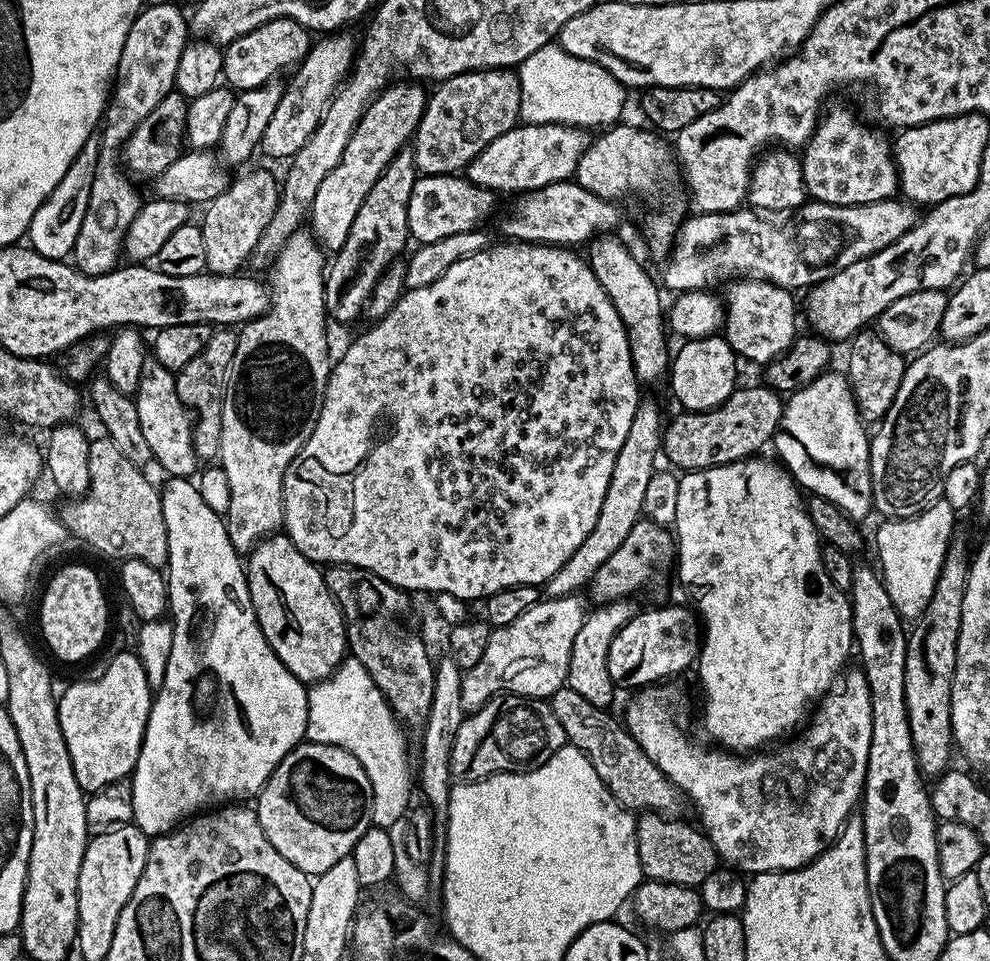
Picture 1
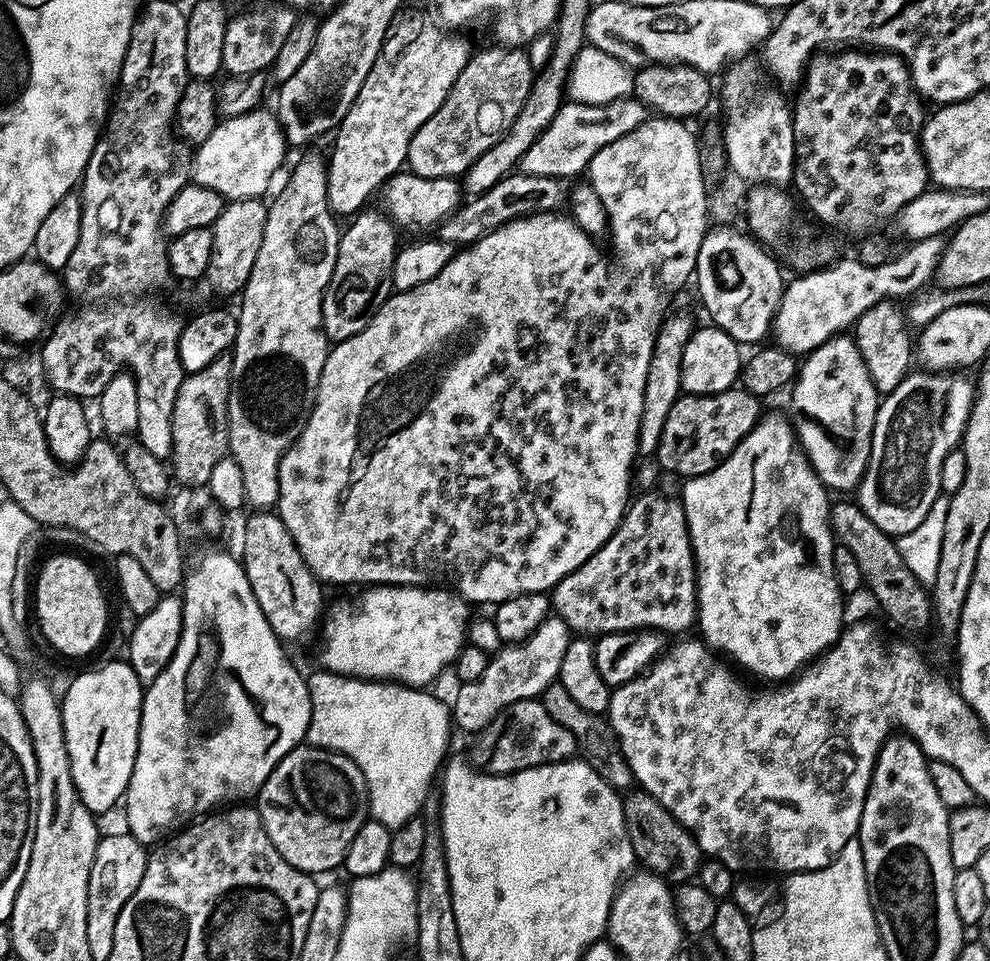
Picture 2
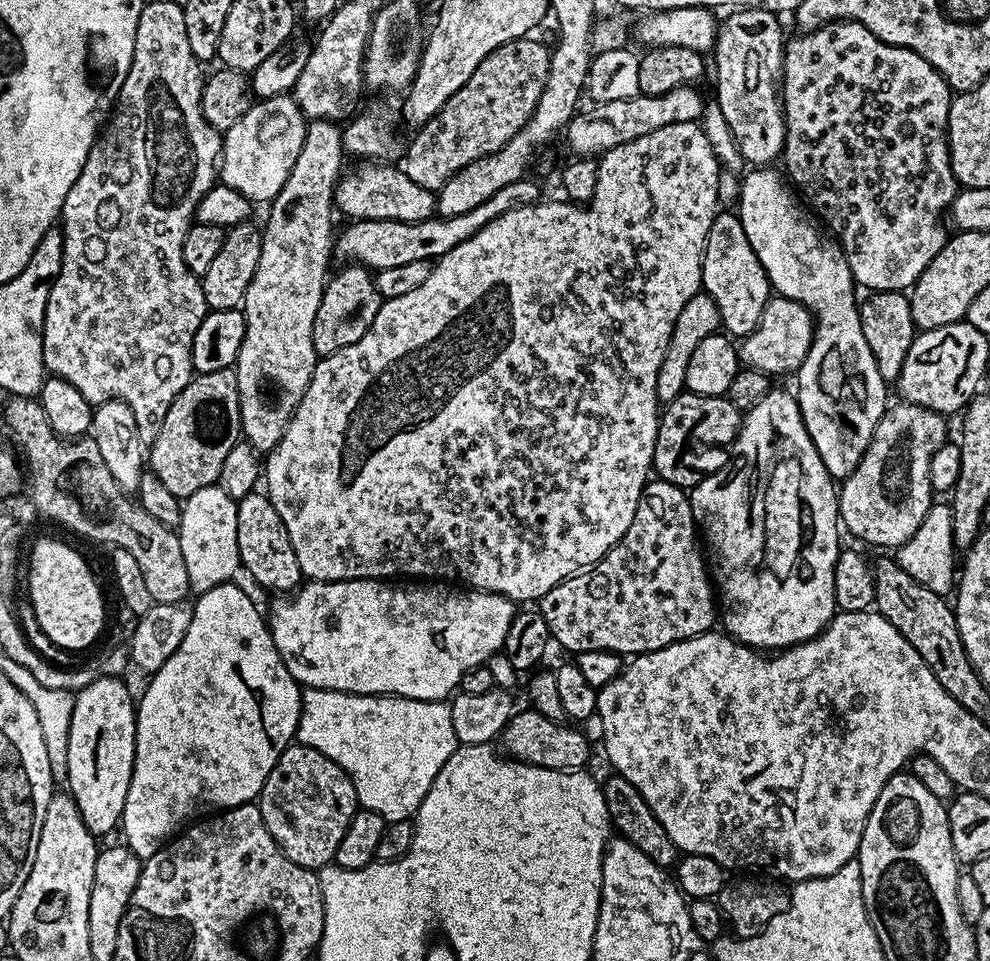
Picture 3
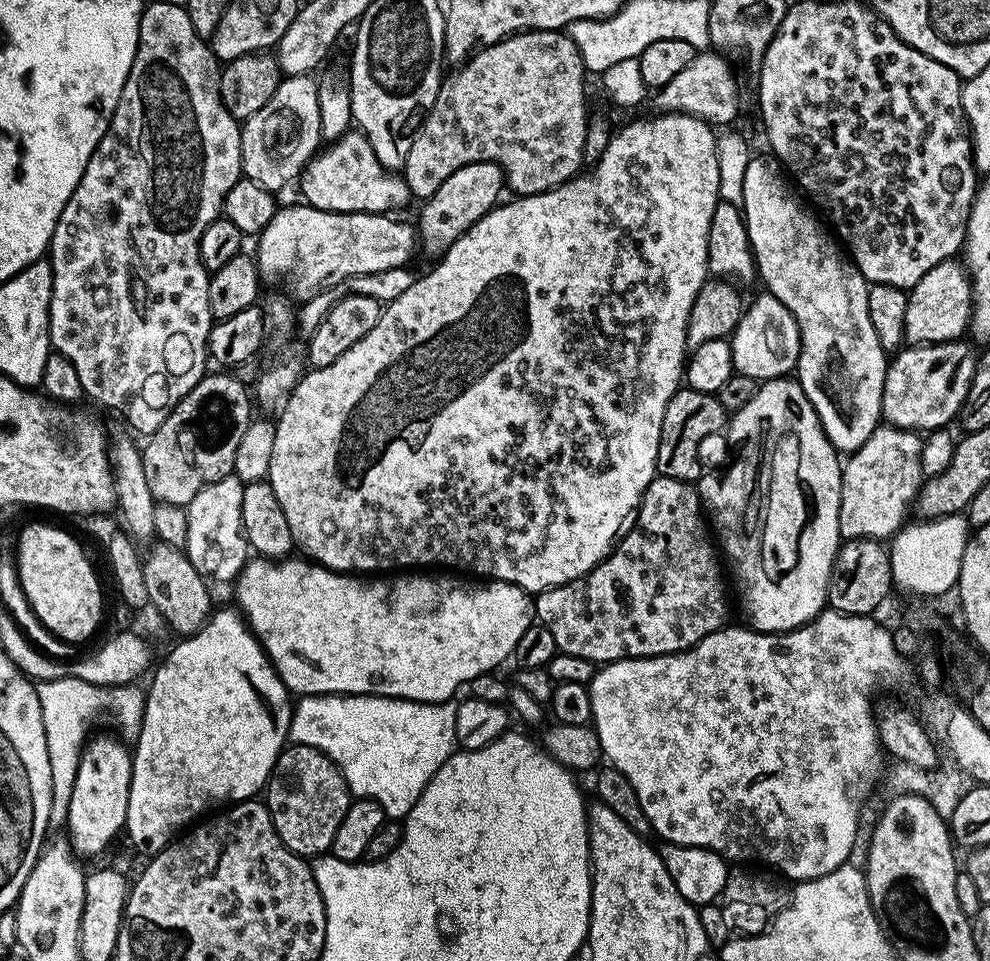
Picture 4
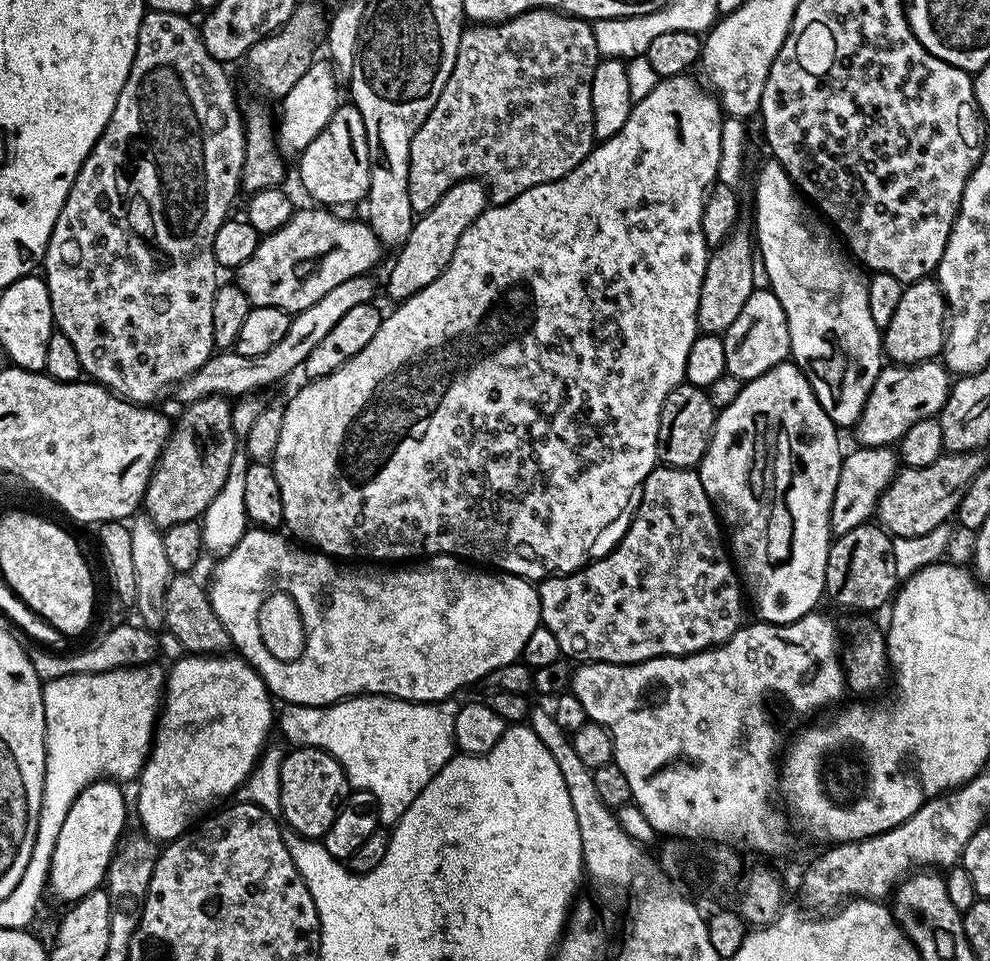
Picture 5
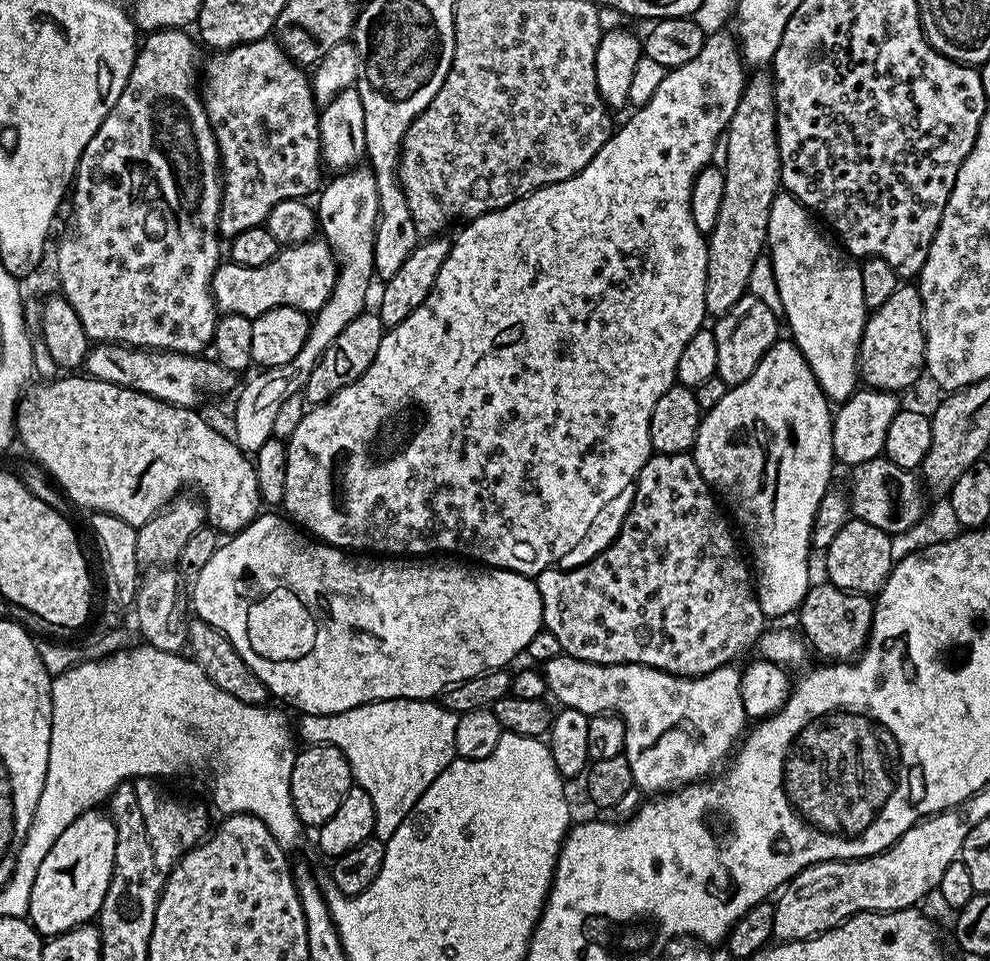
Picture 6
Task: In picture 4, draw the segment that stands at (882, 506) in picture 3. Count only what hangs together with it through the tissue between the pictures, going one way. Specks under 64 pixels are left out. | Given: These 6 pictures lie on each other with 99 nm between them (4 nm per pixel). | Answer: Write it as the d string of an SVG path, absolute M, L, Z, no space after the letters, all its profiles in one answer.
M877 426L867 442L843 461L840 534L844 540L884 542L904 527L925 479L920 461L923 445L923 439L915 431Z

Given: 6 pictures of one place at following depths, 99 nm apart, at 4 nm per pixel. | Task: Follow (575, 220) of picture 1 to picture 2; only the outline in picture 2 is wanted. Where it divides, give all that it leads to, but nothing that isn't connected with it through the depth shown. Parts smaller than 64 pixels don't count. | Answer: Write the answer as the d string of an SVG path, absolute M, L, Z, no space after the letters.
M506 175L494 186L490 186L486 194L465 199L454 214L440 223L439 239L453 246L477 244L483 236L490 235L511 220L520 220L523 216L541 216L543 212L555 213L559 209L556 207L563 205L566 200L566 188L563 186L554 177Z

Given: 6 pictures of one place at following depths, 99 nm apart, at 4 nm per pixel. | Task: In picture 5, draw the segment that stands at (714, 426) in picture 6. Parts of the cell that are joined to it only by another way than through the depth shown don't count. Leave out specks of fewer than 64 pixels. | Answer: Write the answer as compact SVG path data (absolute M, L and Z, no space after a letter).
M785 362L747 381L738 398L719 409L712 440L699 462L702 486L709 500L722 509L731 555L740 556L739 571L748 575L747 591L752 591L760 615L757 617L765 624L794 622L813 611L820 596L822 600L825 595L828 549L833 539L830 510L842 463L836 435L836 423L822 410L803 370L797 364Z

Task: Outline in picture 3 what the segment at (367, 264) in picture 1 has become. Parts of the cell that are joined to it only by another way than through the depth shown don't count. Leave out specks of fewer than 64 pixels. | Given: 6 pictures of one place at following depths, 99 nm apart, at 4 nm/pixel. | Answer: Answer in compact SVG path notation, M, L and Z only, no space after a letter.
M355 262L349 263L340 273L325 283L322 302L318 302L318 314L314 314L314 350L323 358L346 346L354 346L374 322L382 303L373 273Z

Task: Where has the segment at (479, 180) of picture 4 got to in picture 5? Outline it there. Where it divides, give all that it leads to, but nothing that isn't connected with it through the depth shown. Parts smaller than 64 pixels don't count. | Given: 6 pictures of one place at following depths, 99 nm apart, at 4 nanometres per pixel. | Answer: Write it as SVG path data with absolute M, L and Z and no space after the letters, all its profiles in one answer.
M460 180L412 225L409 238L397 251L397 256L386 282L386 292L394 302L408 300L434 282L449 265L454 250L475 220L489 207L488 190L478 180Z

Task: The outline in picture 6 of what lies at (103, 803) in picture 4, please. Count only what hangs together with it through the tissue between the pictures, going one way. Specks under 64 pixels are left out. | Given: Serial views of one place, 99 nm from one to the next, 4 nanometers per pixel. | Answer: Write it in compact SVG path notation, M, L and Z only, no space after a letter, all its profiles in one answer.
M103 811L82 813L58 834L58 842L42 858L38 878L34 878L34 890L30 890L27 919L41 937L69 932L78 924L89 923L99 913L110 886L115 853L116 826Z

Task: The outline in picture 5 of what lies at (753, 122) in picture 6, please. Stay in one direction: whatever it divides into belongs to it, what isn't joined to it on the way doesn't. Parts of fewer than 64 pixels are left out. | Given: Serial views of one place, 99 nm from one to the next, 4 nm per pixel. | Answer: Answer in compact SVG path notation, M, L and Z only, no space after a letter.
M737 226L733 228L724 241L711 249L708 265L706 266L706 274L702 278L702 290L698 294L696 327L701 333L722 334L734 323L734 318L738 318L742 306L746 306L746 298L750 298L750 294L756 291L758 287L756 272L758 276L758 252L754 247L753 233L749 229L747 232L743 226Z

